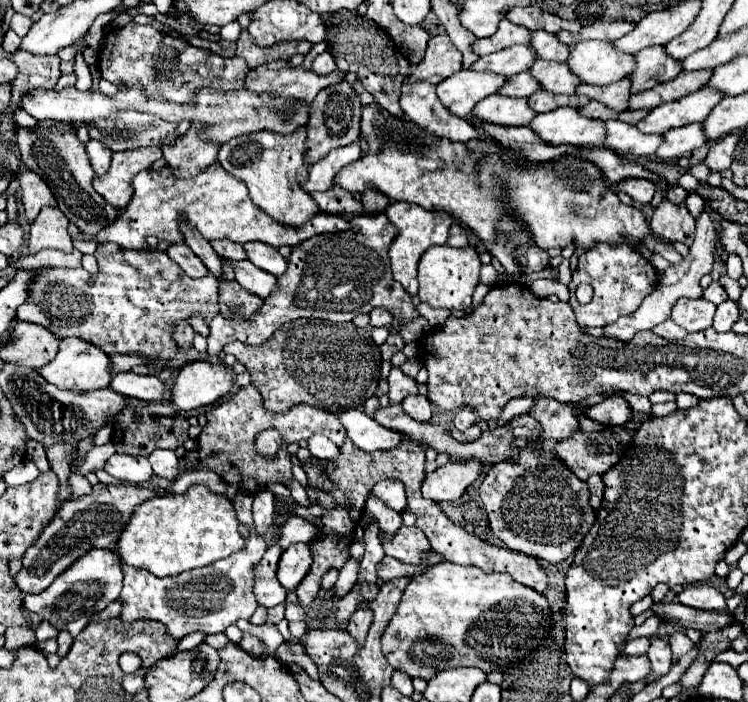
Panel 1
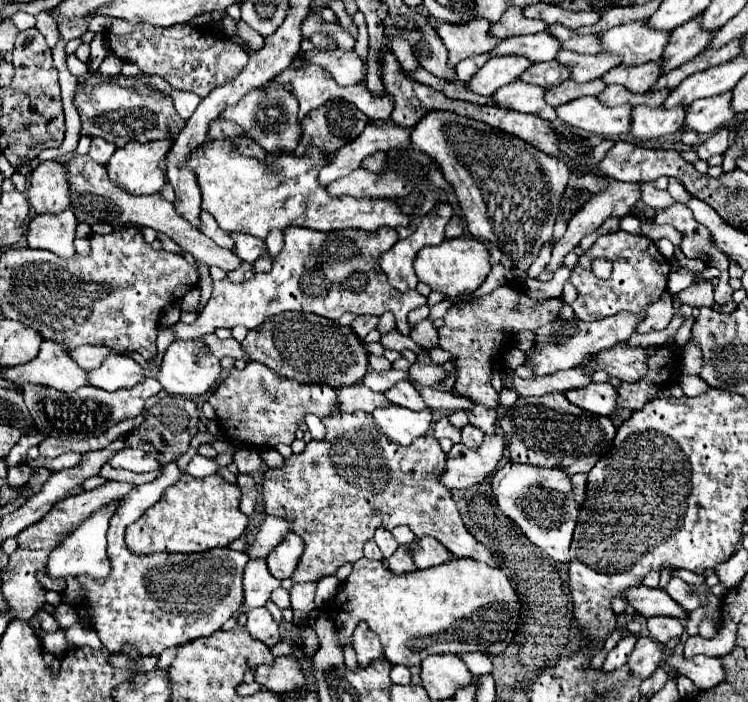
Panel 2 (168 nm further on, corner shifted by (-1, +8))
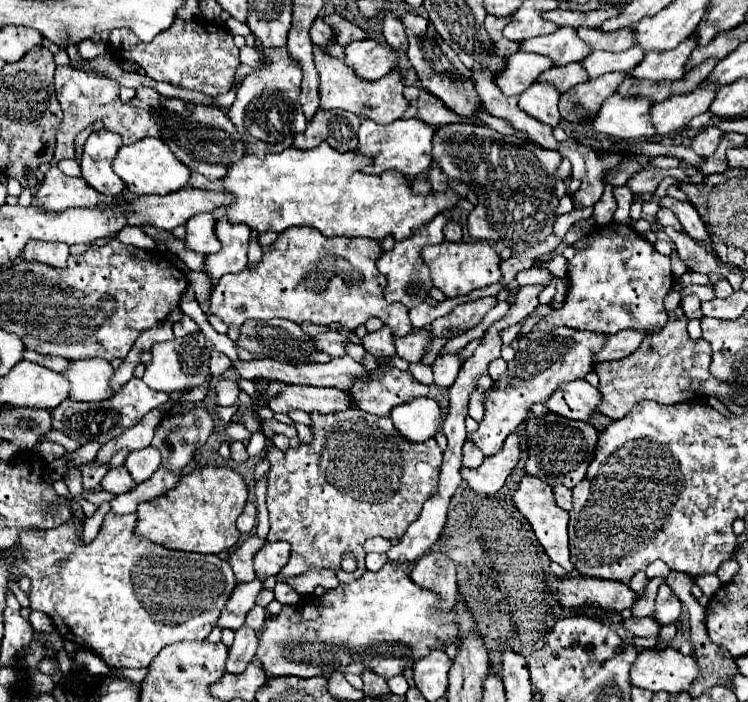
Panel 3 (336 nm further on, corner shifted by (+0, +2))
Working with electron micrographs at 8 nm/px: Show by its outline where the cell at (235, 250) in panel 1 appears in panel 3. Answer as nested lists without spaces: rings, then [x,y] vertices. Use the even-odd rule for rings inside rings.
[[[196,214],[186,222],[186,250],[198,252],[198,254],[212,254],[220,250],[218,238],[214,238],[214,222],[216,218],[212,214]]]

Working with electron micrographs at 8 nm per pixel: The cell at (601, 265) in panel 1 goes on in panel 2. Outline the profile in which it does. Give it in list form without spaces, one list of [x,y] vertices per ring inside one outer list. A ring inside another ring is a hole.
[[[621,230],[603,234],[583,256],[579,256],[579,262],[569,278],[571,284],[577,286],[577,292],[579,292],[571,308],[575,310],[575,316],[585,322],[613,316],[619,310],[639,312],[649,302],[659,300],[659,296],[665,292],[667,274],[669,274],[669,260],[661,256],[653,240],[645,236],[633,236]],[[595,258],[605,258],[613,264],[613,272],[607,280],[601,280],[591,272],[591,264]]]

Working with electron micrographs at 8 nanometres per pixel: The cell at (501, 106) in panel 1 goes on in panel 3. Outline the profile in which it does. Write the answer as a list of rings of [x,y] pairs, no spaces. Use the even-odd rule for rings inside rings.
[[[534,82],[528,90],[524,90],[520,94],[518,106],[532,118],[536,118],[548,126],[558,126],[558,122],[560,122],[558,100],[560,100],[560,92],[556,90],[554,84]]]

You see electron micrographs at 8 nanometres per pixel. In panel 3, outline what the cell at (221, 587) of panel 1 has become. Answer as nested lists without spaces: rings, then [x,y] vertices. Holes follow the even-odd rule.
[[[108,512],[108,514],[104,516],[104,522],[102,522],[102,526],[100,526],[98,536],[96,536],[92,542],[88,542],[88,544],[80,542],[80,522],[78,522],[76,518],[70,520],[70,522],[60,524],[60,526],[56,526],[56,528],[52,528],[52,530],[22,530],[20,536],[18,536],[18,542],[16,542],[16,544],[10,548],[10,552],[8,552],[8,560],[12,562],[12,576],[14,576],[14,580],[28,578],[30,584],[32,584],[32,586],[30,586],[30,608],[32,608],[32,610],[40,610],[40,612],[44,612],[46,616],[50,616],[50,620],[54,622],[54,626],[56,626],[56,630],[58,630],[58,634],[60,634],[62,638],[66,638],[66,640],[70,640],[70,642],[76,642],[80,648],[86,648],[86,650],[90,648],[90,650],[96,652],[110,668],[148,668],[150,662],[154,660],[154,656],[156,656],[164,646],[174,644],[174,642],[182,642],[182,640],[204,640],[204,638],[212,632],[212,628],[214,628],[214,624],[216,624],[216,620],[218,620],[218,616],[220,616],[220,612],[222,612],[222,608],[224,608],[228,596],[232,594],[232,590],[234,590],[234,586],[236,586],[234,572],[230,570],[230,564],[228,564],[226,560],[220,560],[218,556],[196,554],[196,552],[176,552],[176,550],[168,550],[168,548],[164,548],[164,546],[158,546],[158,544],[154,544],[154,542],[150,542],[150,540],[138,538],[138,536],[134,534],[136,522],[138,522],[136,514],[118,516],[118,514]]]

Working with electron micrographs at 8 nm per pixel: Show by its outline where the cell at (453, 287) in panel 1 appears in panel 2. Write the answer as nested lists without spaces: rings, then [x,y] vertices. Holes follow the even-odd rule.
[[[453,238],[443,240],[439,246],[427,246],[415,258],[415,274],[419,282],[427,284],[431,290],[445,296],[465,296],[475,292],[491,272],[489,252],[483,242],[475,238]]]

